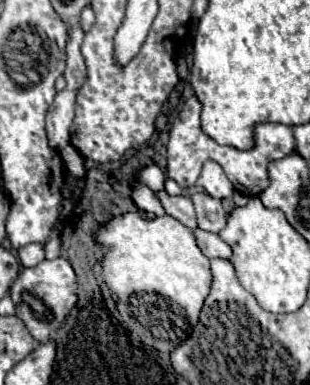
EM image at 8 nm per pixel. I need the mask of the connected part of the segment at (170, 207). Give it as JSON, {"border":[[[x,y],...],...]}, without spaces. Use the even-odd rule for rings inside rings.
{"border":[[[166,190],[156,192],[156,198],[162,202],[164,210],[168,216],[180,220],[184,226],[188,228],[196,228],[196,212],[194,212],[194,204],[188,196],[170,196],[166,194]]]}

